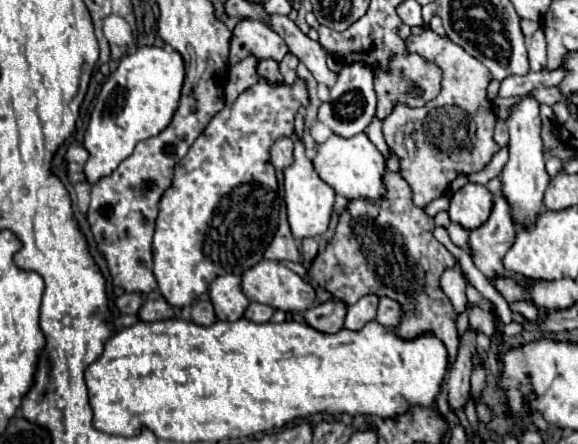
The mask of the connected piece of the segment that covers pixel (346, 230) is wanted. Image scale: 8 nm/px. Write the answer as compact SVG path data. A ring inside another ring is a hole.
M386 171L384 189L386 193L378 199L348 201L348 207L340 213L332 241L312 261L310 275L324 291L346 305L354 305L362 295L370 293L398 301L402 319L396 335L402 339L416 339L416 335L424 335L424 331L436 335L448 351L448 365L452 365L458 351L456 313L440 289L440 275L452 267L456 259L434 239L432 217L412 203L410 187L398 173Z

